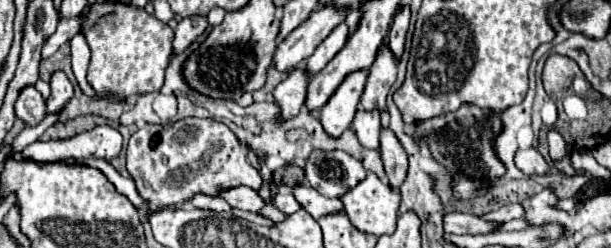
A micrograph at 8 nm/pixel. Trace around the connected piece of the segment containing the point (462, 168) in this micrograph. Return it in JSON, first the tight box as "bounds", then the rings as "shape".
{"bounds":[416,103,506,199],"shape":[[[464,103],[458,111],[416,123],[418,143],[426,143],[432,157],[438,159],[438,163],[442,163],[442,167],[448,171],[450,189],[456,199],[474,199],[482,195],[482,189],[492,187],[506,173],[506,165],[492,149],[492,141],[500,131],[500,111],[482,109],[474,103]]]}

